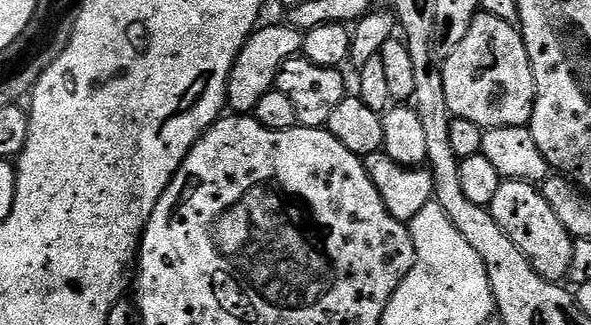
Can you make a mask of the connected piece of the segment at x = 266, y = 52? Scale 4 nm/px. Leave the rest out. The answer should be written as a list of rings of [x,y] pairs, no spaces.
[[[275,23],[272,27],[263,25],[252,31],[247,44],[235,59],[227,82],[227,107],[235,110],[232,112],[254,112],[257,101],[261,101],[261,97],[265,97],[265,93],[269,93],[274,88],[275,78],[281,65],[285,65],[285,61],[296,58],[302,52],[304,32],[280,23]]]

